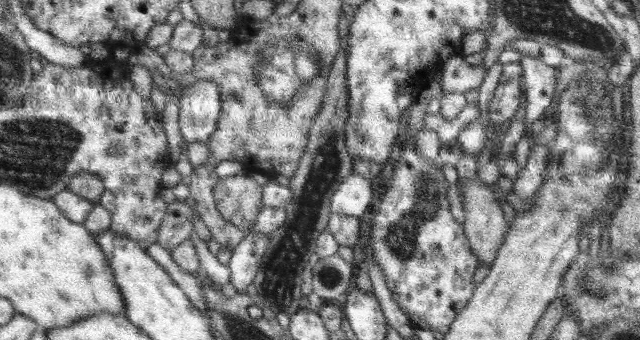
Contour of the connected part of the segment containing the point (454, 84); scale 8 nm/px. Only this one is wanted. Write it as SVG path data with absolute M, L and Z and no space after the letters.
M451 56L442 63L441 81L442 93L465 93L469 89L478 88L488 68L483 64L471 65L462 56Z

